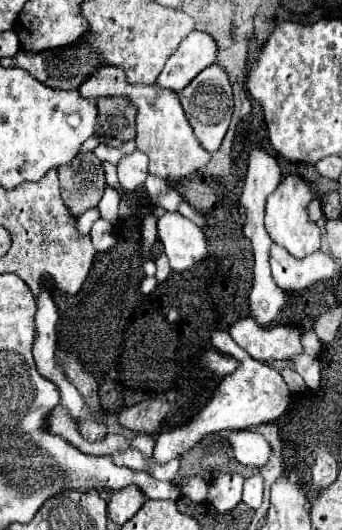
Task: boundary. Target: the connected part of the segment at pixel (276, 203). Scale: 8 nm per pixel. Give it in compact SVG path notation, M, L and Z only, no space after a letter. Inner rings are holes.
M285 176L283 182L277 186L277 190L269 196L267 208L271 208L271 224L275 224L275 240L291 240L291 256L305 258L307 254L319 250L321 242L321 230L307 220L305 208L313 200L313 194L309 186L297 178L297 176Z

